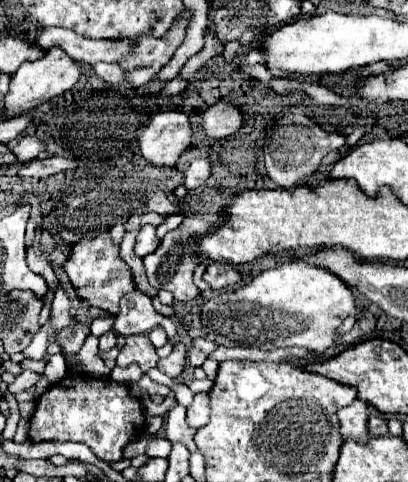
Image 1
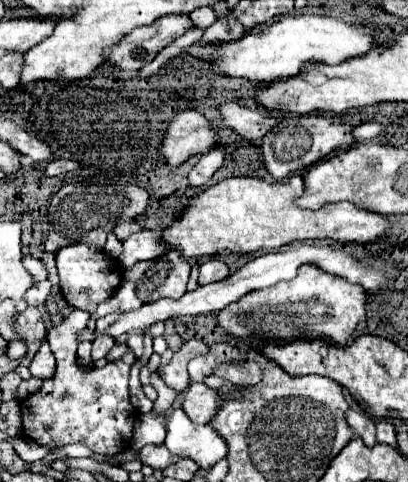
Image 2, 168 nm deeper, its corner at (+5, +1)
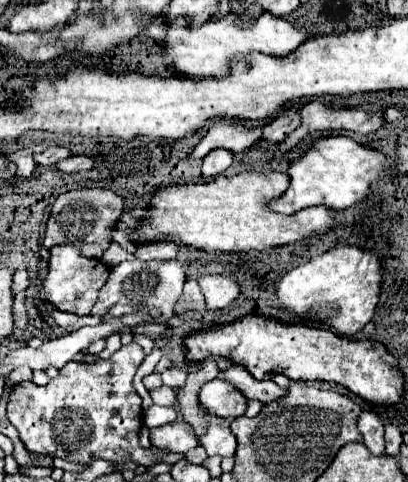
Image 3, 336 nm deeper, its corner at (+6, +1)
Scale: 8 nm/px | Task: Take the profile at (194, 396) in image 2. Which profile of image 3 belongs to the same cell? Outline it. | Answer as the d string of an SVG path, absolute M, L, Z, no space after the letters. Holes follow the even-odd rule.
M213 379L201 387L201 405L217 417L241 417L247 409L247 397L229 381Z

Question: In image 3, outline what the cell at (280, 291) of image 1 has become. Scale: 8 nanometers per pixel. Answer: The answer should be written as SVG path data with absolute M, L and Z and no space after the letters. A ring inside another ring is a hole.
M333 247L323 255L299 265L289 271L277 285L275 297L295 315L305 317L309 321L327 323L331 319L331 329L339 335L355 335L361 331L375 315L375 307L379 303L383 281L381 261L377 255L353 247Z

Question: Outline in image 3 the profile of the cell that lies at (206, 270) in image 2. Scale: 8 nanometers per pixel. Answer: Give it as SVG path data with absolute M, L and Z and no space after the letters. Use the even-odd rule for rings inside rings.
M205 275L199 279L209 309L225 309L239 297L239 285L221 275Z

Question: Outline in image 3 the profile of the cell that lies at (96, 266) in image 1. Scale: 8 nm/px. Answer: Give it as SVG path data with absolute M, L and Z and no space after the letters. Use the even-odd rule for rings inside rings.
M57 245L51 249L51 257L47 263L47 277L39 289L39 299L55 305L55 309L65 313L89 315L91 307L97 301L97 293L105 285L107 277L109 267L103 261L81 257L79 249L73 245Z

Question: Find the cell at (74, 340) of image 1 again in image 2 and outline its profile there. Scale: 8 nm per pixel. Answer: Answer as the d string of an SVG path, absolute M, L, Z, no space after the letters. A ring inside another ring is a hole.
M74 309L60 325L52 327L46 335L46 341L50 343L50 349L56 357L56 373L52 379L46 379L42 387L32 393L28 399L20 403L22 407L22 429L26 433L26 439L38 443L38 445L68 445L68 443L84 443L94 453L102 455L116 455L124 449L128 449L132 439L132 427L136 421L136 409L130 403L130 367L134 363L134 353L128 351L120 361L104 365L104 369L82 369L77 363L77 348L80 344L78 336L86 328L90 315L86 311Z

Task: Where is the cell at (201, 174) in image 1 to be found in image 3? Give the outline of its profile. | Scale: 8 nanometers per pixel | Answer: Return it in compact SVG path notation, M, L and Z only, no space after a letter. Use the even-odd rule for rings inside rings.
M215 149L215 151L211 151L209 155L205 155L205 159L203 159L203 179L205 181L209 181L209 179L213 179L213 177L217 177L219 173L223 173L229 165L233 163L233 153L227 149Z

